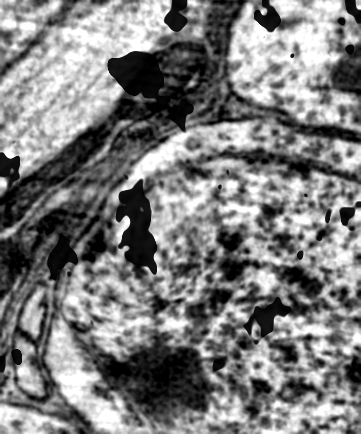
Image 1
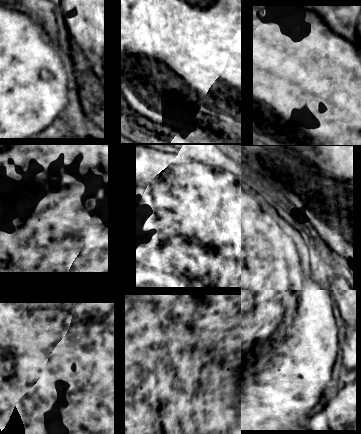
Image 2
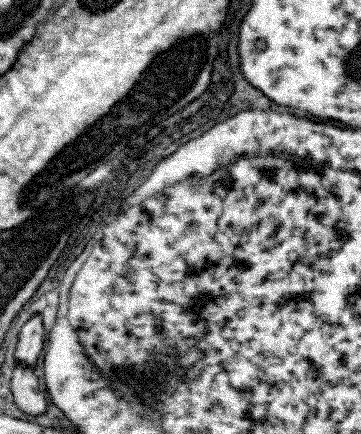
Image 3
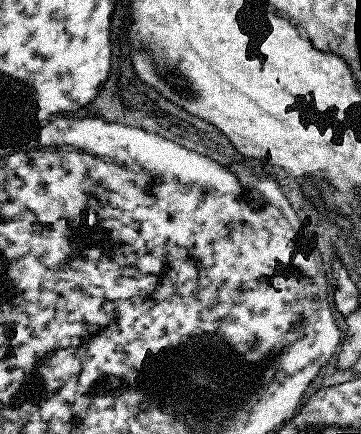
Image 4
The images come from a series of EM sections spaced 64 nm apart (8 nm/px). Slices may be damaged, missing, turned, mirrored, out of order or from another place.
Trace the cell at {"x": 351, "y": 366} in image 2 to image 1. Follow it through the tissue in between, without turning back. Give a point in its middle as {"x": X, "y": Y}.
{"x": 28, "y": 379}

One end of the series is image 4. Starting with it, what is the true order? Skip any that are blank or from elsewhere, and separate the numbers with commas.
4, 1, 3, 2

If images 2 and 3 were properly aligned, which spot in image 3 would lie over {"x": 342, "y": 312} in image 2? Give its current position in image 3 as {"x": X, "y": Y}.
{"x": 34, "y": 363}

